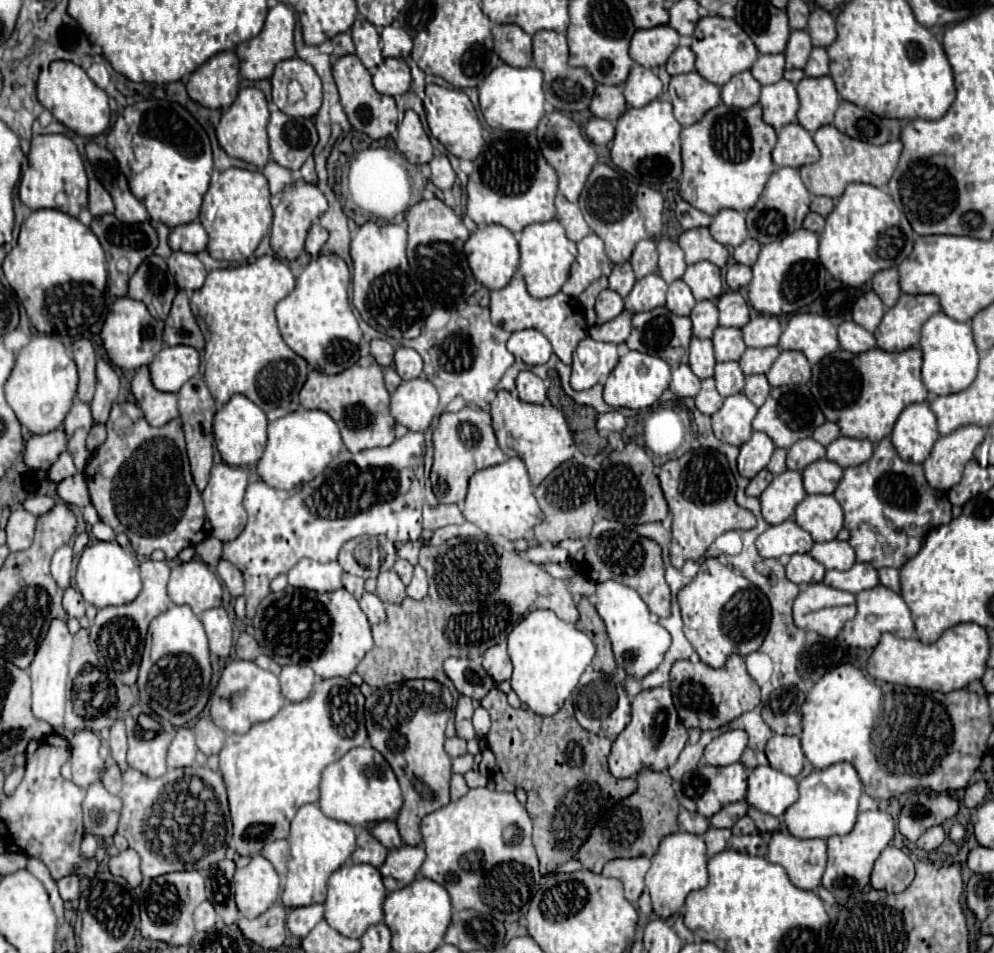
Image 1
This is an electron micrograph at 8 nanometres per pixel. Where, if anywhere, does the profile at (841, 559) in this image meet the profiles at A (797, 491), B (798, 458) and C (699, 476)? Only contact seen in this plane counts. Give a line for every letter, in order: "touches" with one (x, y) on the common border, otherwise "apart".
A: apart
B: apart
C: apart

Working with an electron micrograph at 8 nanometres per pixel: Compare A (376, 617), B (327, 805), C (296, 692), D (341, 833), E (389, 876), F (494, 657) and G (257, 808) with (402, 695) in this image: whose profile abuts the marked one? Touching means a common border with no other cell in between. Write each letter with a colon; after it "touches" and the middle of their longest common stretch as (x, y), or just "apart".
A: apart
B: touches (394, 774)
C: apart
D: apart
E: touches (412, 845)
F: apart
G: touches (364, 721)

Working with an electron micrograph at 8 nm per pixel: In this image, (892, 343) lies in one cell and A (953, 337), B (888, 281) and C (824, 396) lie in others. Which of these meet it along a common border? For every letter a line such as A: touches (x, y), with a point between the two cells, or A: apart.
A: touches (922, 327)
B: touches (896, 302)
C: touches (896, 351)

